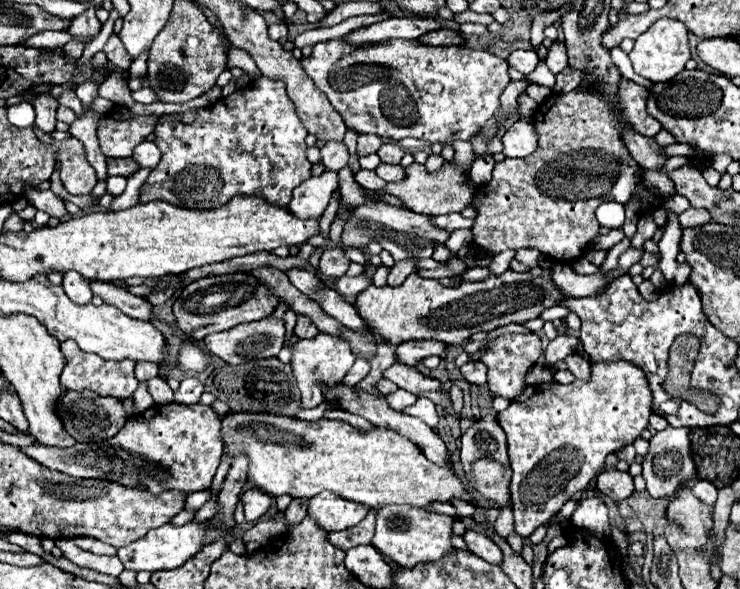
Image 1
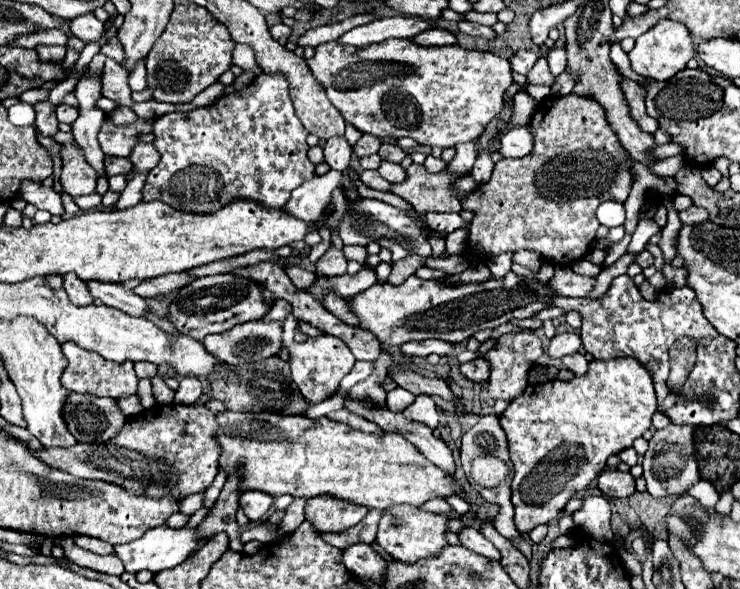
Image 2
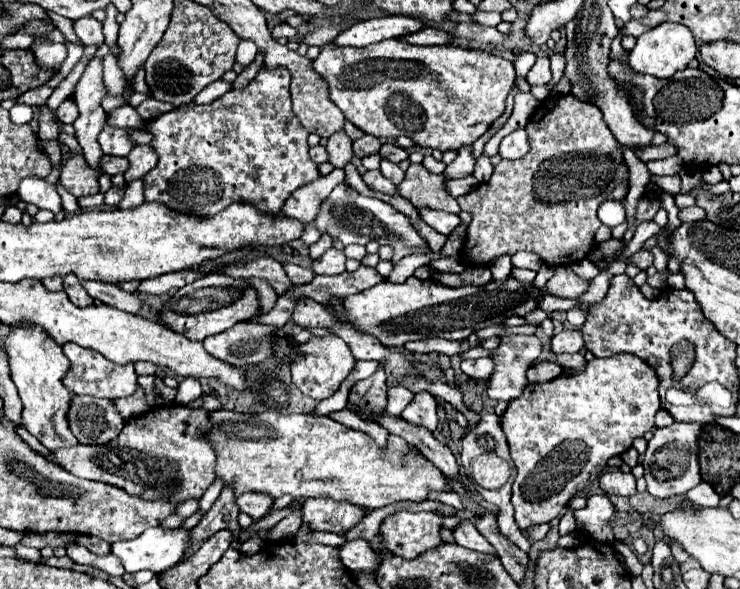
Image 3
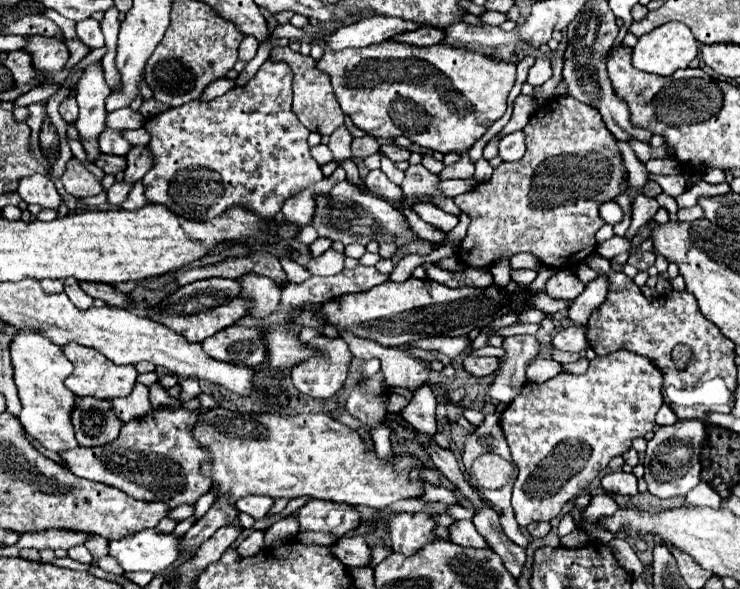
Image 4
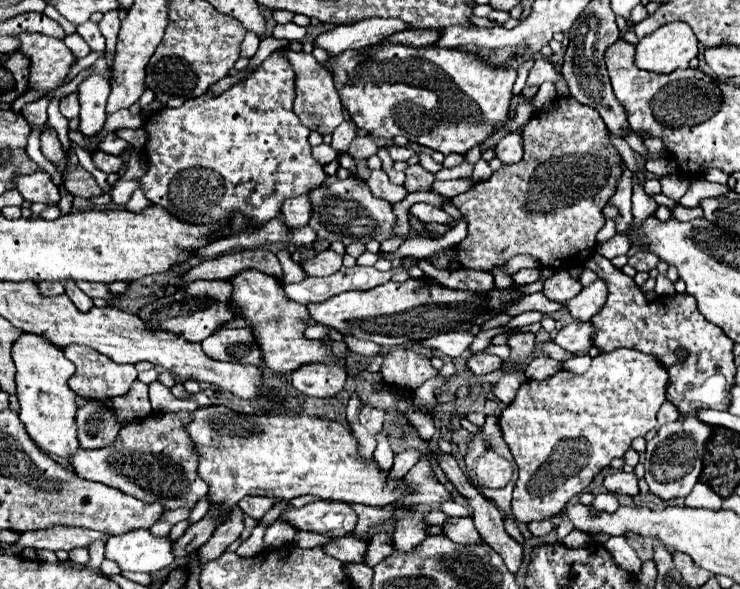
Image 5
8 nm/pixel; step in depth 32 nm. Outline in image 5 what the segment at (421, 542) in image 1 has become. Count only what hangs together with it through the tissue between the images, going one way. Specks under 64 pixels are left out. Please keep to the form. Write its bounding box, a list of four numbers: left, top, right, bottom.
[392,512,428,552]

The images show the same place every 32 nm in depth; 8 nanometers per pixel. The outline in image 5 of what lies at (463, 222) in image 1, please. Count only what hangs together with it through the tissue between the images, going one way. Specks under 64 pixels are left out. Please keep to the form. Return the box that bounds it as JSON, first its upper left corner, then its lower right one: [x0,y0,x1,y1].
[410,204,452,224]

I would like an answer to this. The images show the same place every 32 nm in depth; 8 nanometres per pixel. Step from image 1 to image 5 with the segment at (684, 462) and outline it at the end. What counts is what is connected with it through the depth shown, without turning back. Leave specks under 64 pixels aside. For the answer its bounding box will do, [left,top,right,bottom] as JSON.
[644,416,718,500]

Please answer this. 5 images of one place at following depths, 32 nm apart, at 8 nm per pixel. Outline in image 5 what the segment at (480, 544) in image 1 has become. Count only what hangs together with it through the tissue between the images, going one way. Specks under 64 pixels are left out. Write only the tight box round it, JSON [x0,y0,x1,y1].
[442,516,480,544]

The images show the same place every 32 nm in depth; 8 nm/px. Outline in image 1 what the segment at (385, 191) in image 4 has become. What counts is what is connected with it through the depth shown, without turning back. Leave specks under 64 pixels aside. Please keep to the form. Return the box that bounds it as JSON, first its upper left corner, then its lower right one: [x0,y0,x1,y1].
[354,170,386,190]

